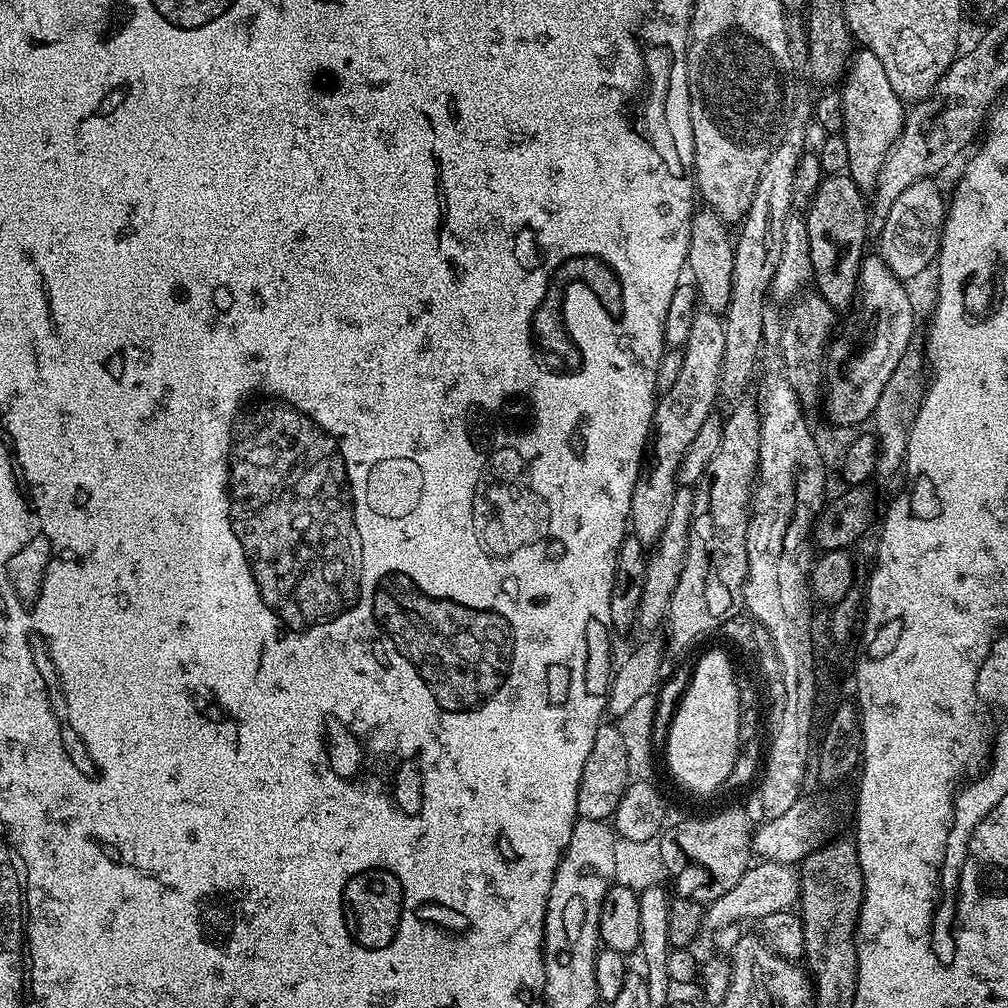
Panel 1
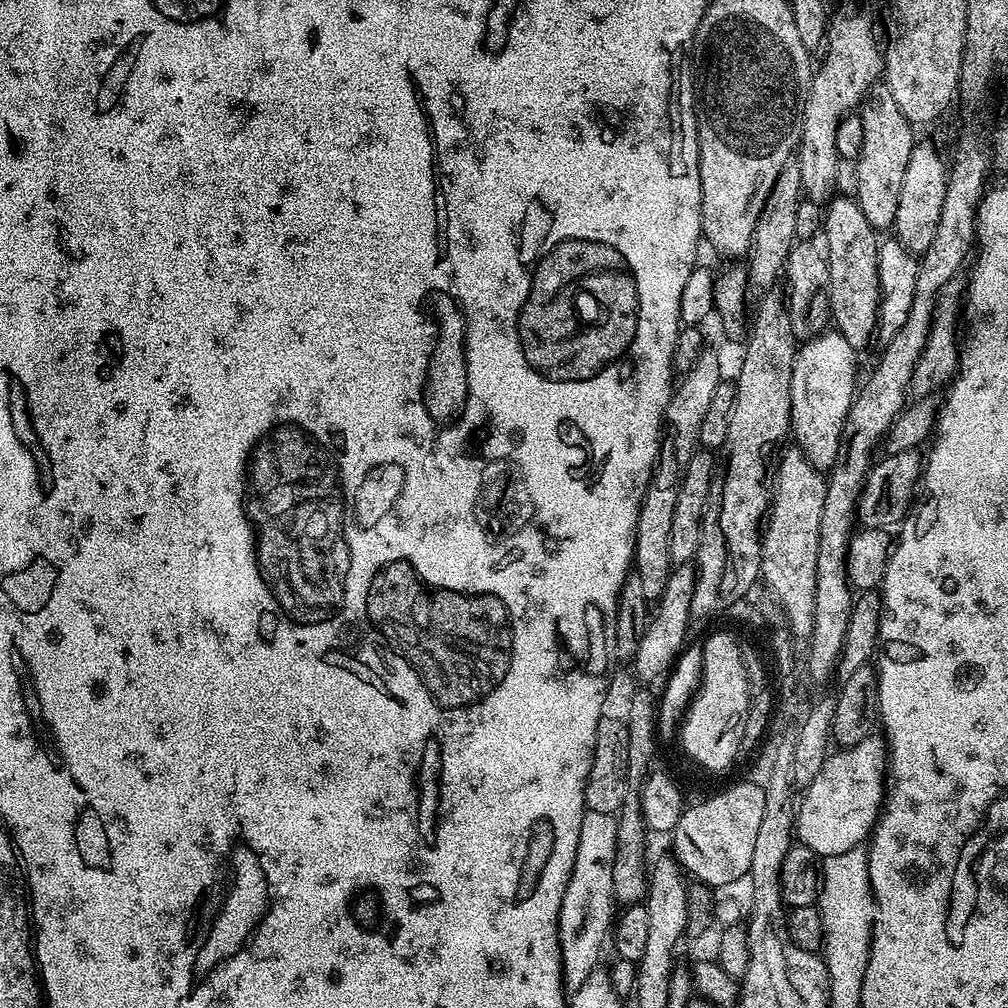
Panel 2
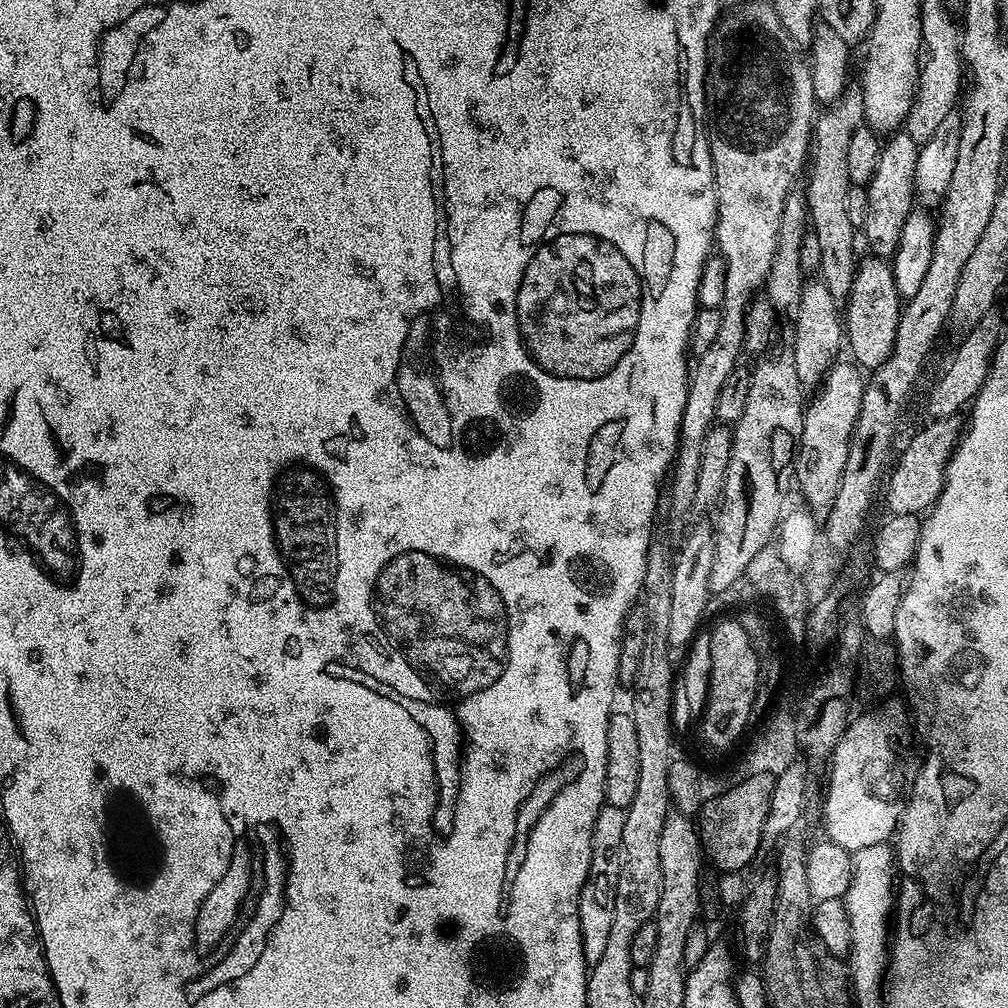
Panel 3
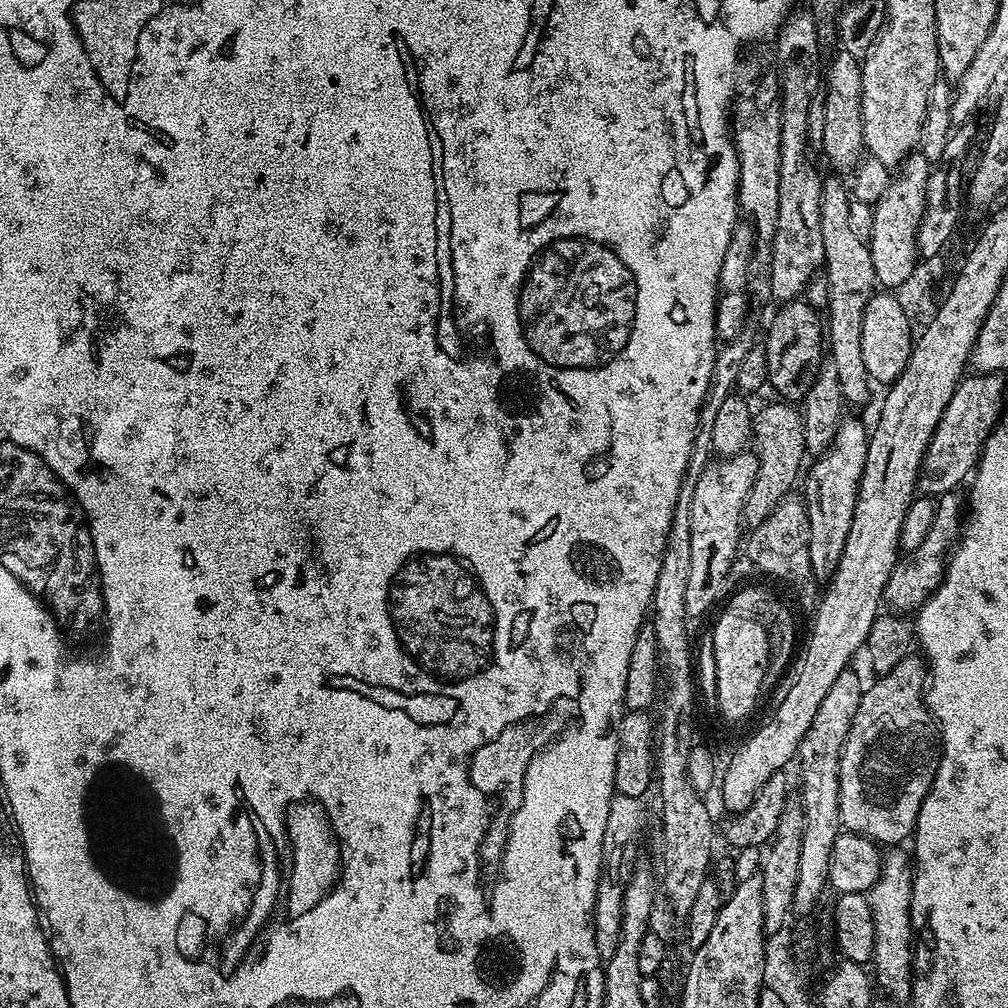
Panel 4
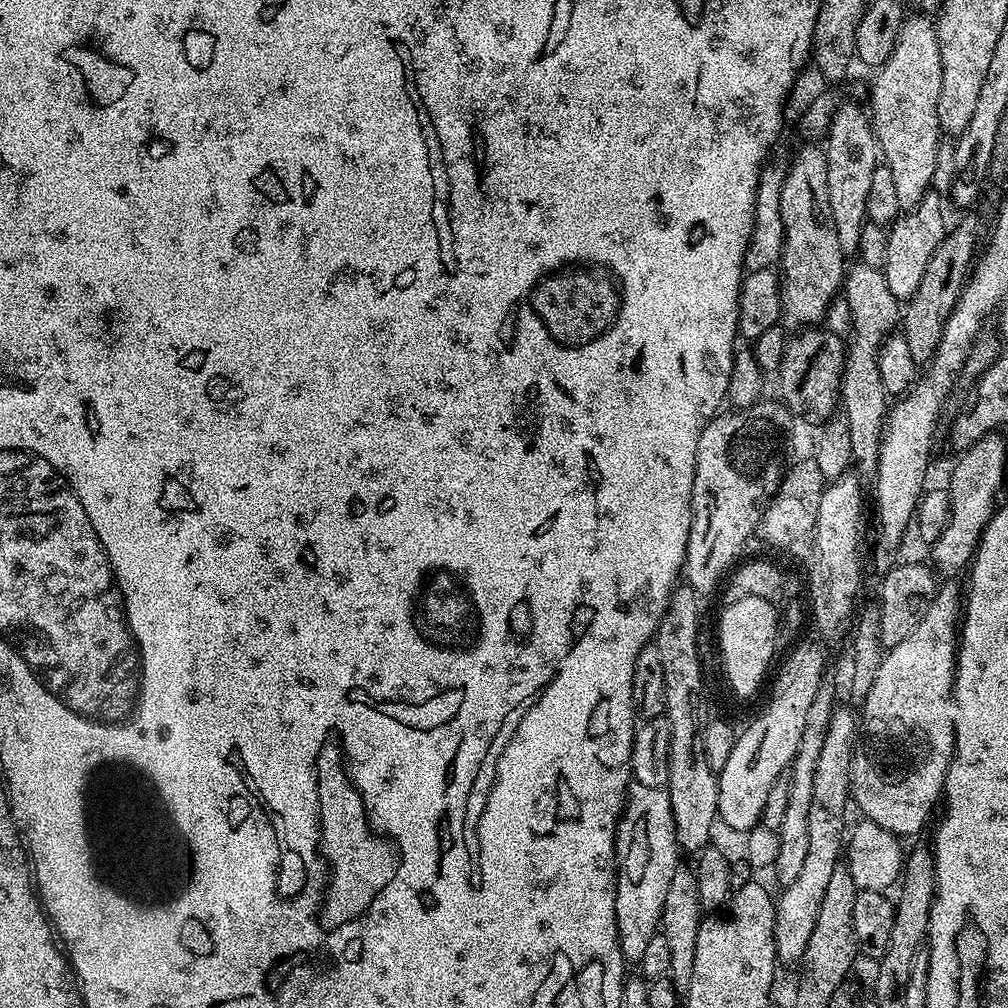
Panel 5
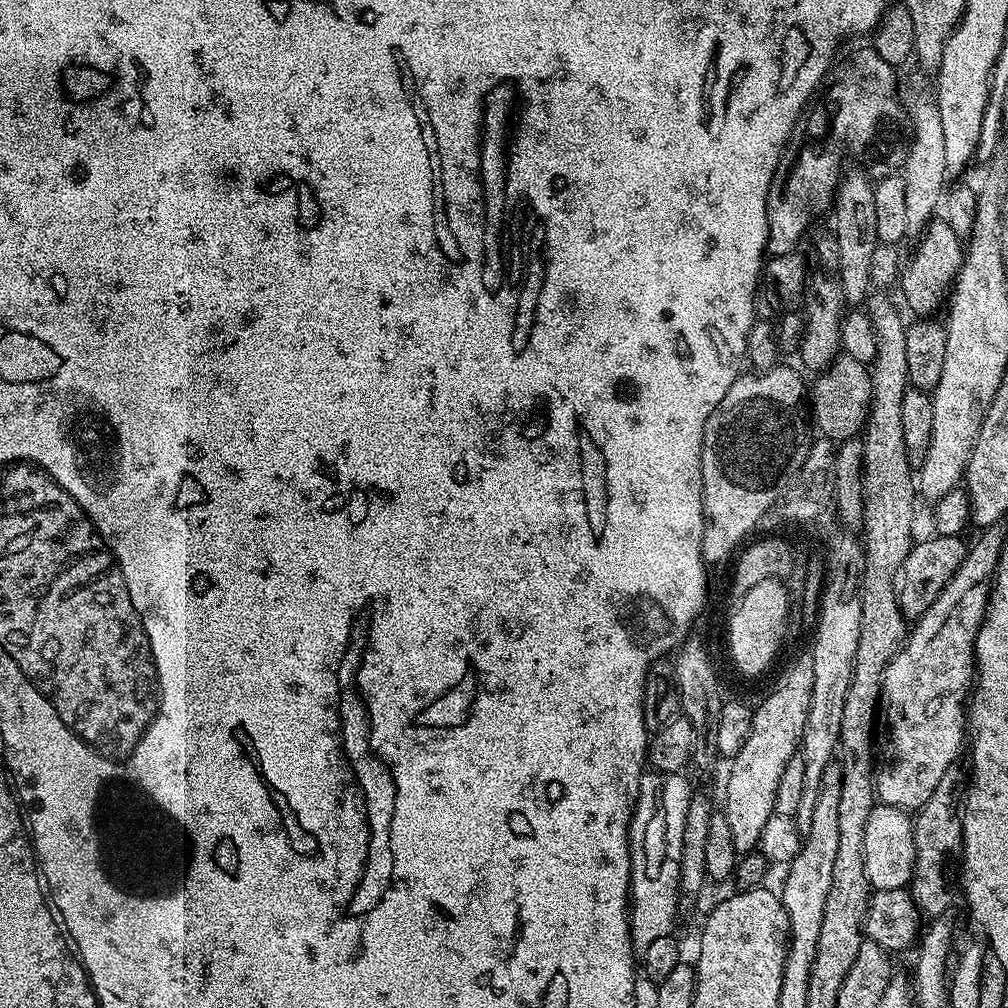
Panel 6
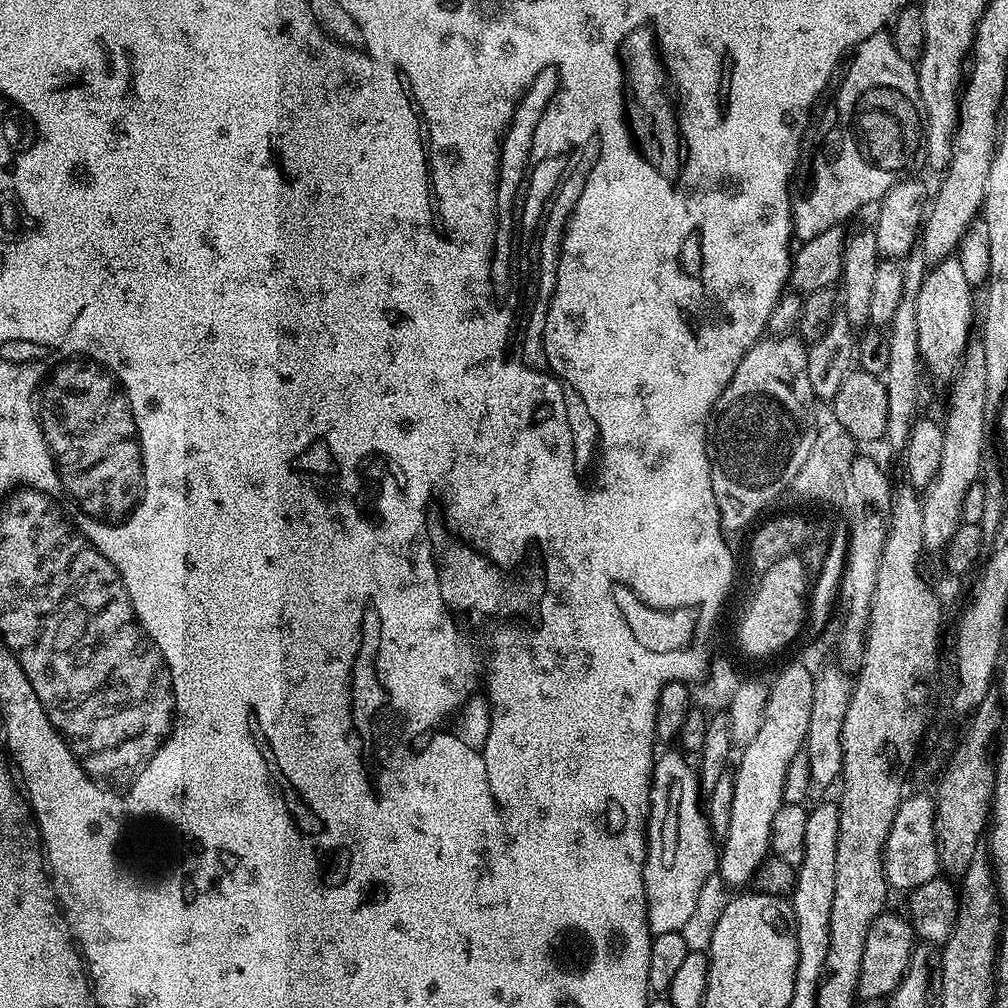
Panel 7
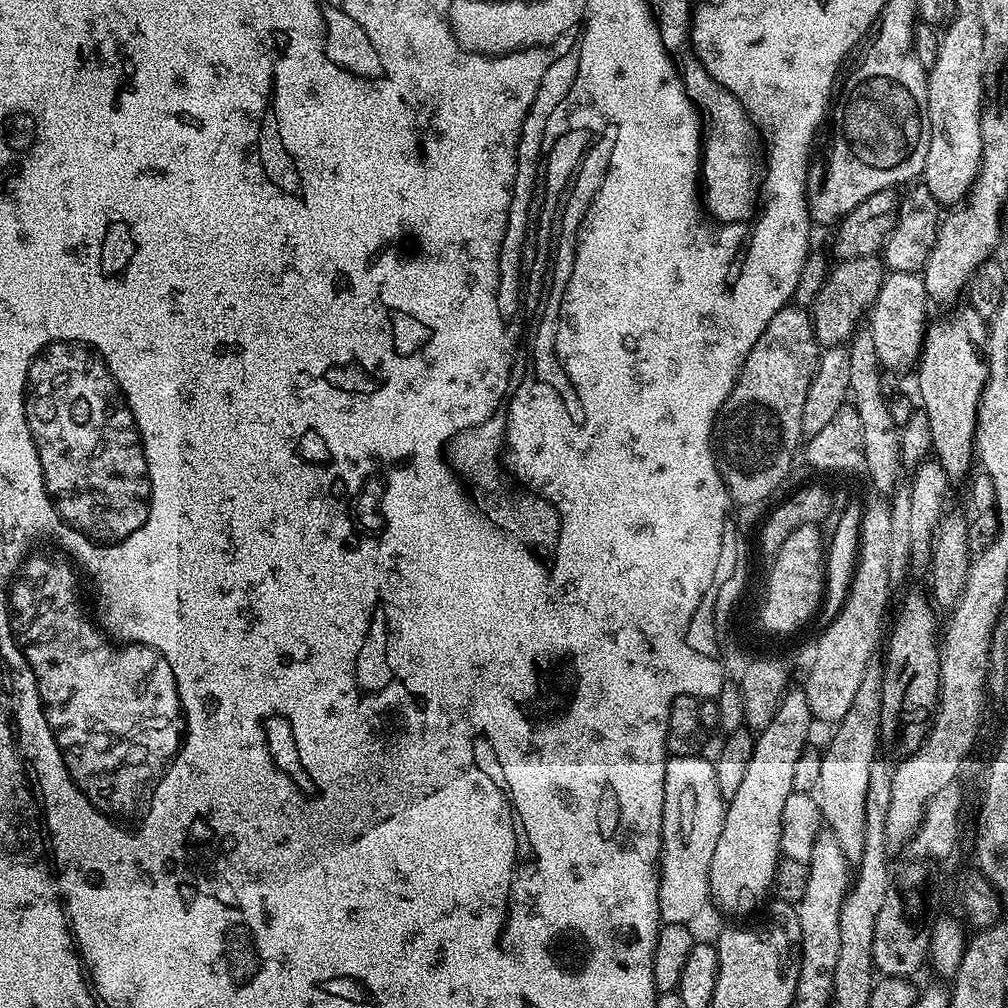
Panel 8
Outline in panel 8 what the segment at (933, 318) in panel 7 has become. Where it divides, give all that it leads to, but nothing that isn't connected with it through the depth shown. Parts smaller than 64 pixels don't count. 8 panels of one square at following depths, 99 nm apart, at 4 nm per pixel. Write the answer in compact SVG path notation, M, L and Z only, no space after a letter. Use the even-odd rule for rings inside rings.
M971 310L956 312L945 321L935 320L927 325L924 347L918 361L918 404L930 422L934 458L939 461L942 470L946 470L949 481L956 482L973 471L972 464L974 468L976 411L980 405L980 392L988 377L988 361L981 345L979 348L972 336L979 332L981 335L986 324Z

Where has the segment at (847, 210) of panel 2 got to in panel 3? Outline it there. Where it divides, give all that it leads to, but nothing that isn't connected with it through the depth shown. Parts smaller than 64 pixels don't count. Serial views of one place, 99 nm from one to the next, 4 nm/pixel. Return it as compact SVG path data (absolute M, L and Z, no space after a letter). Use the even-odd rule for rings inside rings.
M865 255L856 265L856 277L852 283L852 289L848 291L848 299L846 307L842 312L842 323L846 333L846 348L852 351L851 359L855 361L861 369L875 370L878 366L882 366L882 362L886 362L886 358L890 358L890 354L894 350L894 338L898 334L898 322L900 321L900 310L902 307L902 298L898 294L898 286L894 282L894 274L892 273L892 265L887 259Z

